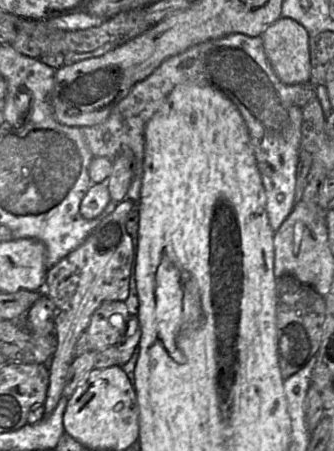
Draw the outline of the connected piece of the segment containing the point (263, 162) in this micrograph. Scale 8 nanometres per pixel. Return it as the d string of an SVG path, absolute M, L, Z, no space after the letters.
M234 33L218 39L205 41L185 50L182 53L164 60L147 78L134 84L128 94L113 108L109 116L100 124L80 127L88 147L94 156L114 160L123 150L129 149L133 154L133 178L128 190L127 199L131 200L138 210L142 179L144 175L145 127L152 116L160 109L169 93L179 84L195 83L213 87L227 95L237 106L247 126L256 163L266 194L266 210L269 224L276 232L287 219L295 206L296 170L301 150L302 109L294 104L294 98L306 86L316 88L309 82L288 85L275 74L265 54L261 36L249 37Z

